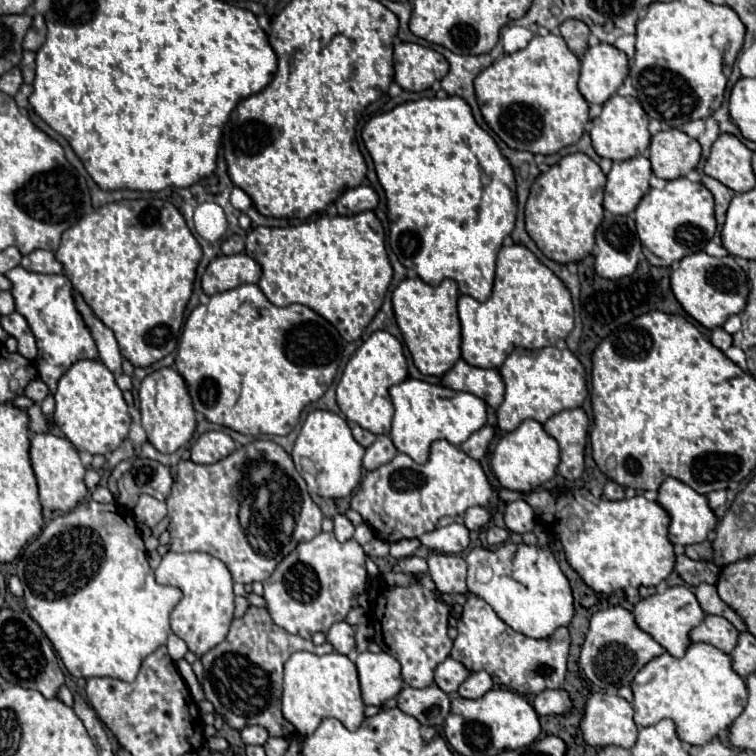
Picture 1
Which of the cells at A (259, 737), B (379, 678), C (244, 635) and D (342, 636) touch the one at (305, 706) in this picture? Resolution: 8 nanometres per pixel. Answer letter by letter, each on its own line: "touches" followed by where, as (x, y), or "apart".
A: apart
B: touches (358, 681)
C: touches (280, 703)
D: touches (342, 653)

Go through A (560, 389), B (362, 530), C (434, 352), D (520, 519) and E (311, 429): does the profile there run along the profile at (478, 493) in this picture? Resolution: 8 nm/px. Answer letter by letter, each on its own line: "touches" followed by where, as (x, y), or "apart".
A: apart
B: touches (370, 527)
C: apart
D: apart
E: touches (357, 486)

